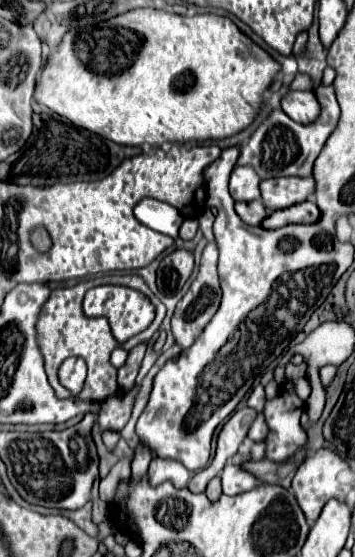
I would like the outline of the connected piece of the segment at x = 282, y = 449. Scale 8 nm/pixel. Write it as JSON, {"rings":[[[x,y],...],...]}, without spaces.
{"rings":[[[281,389],[277,397],[267,399],[263,415],[269,425],[269,435],[277,437],[277,461],[285,461],[307,441],[305,429],[299,425],[303,401],[293,393]]]}

